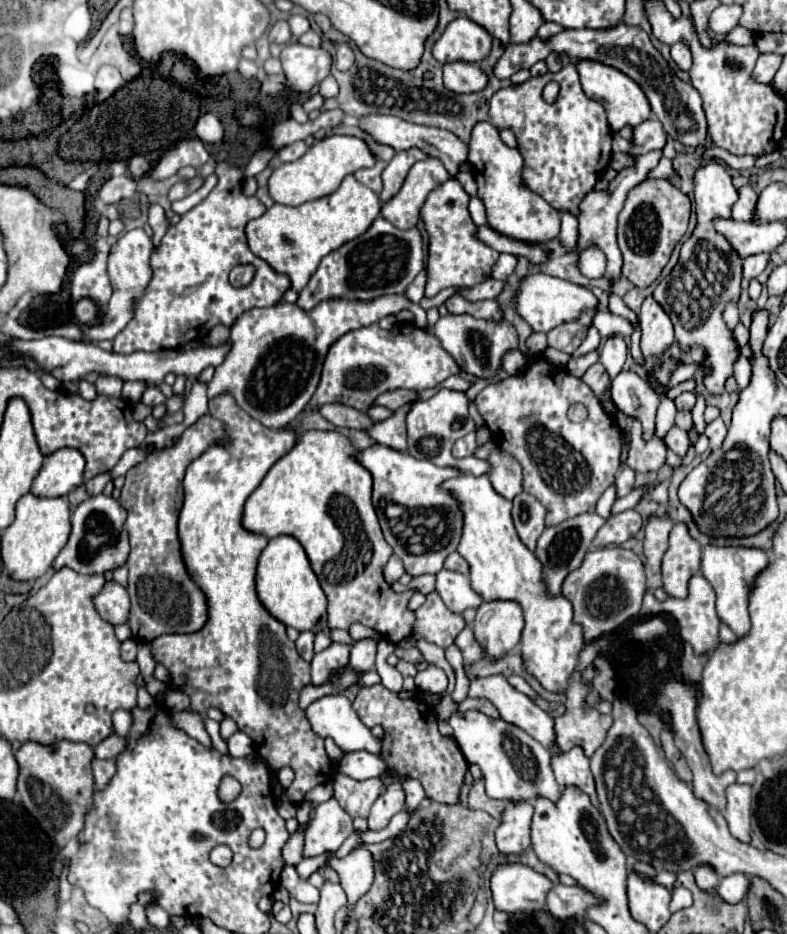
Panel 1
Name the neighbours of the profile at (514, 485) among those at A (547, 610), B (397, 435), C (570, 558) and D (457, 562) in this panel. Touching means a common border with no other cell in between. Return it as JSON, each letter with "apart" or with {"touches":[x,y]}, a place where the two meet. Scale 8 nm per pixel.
{"A":{"touches":[496,491]},"B":"apart","C":"apart","D":"apart"}

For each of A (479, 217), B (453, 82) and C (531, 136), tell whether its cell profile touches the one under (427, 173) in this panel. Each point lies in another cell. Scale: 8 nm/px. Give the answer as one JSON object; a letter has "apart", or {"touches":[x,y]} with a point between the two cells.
{"A":"apart","B":"apart","C":"apart"}

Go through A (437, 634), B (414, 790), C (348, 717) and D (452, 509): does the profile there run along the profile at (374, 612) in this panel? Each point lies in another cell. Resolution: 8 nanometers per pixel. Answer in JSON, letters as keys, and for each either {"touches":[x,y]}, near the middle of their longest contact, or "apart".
{"A":{"touches":[414,623]},"B":"apart","C":"apart","D":{"touches":[372,502]}}

